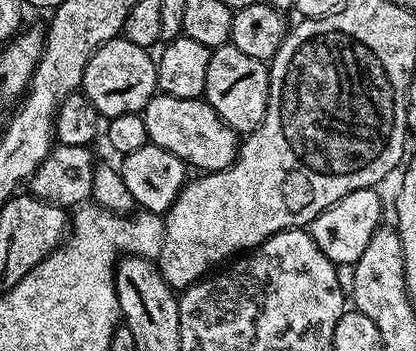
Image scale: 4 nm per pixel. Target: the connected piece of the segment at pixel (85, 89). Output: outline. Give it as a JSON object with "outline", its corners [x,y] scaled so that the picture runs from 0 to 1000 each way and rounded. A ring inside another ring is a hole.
{"outline":[[[296,103],[267,108],[216,160],[192,231],[197,265],[243,339],[344,319],[351,296],[377,268],[375,179],[353,140]]]}

